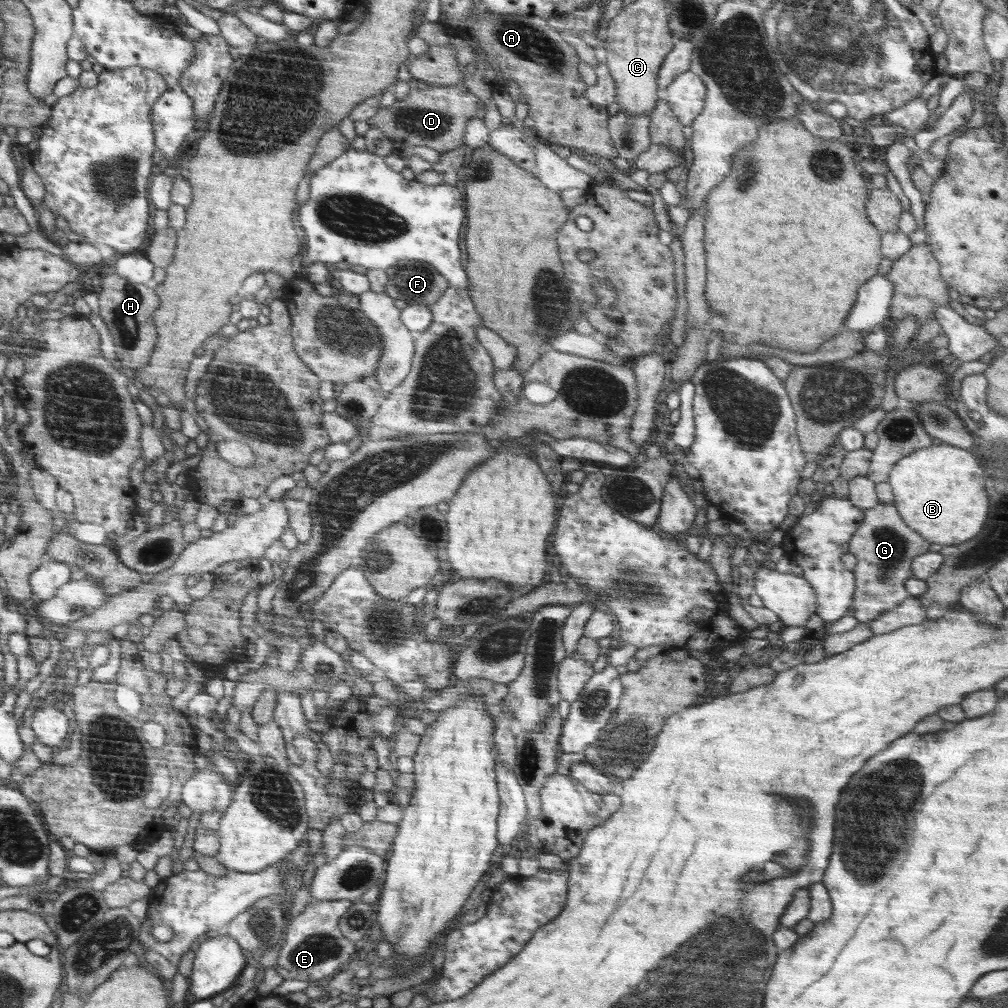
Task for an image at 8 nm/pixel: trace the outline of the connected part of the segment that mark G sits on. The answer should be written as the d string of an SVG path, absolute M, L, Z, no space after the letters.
M878 503L874 508L863 509L864 518L858 525L856 532L850 538L848 553L856 557L857 563L852 572L855 574L855 593L851 607L854 609L852 616L860 623L876 620L883 612L898 606L910 595L905 589L905 582L913 576L912 561L917 556L928 552L931 542L913 531L901 518L898 509L893 503Z

